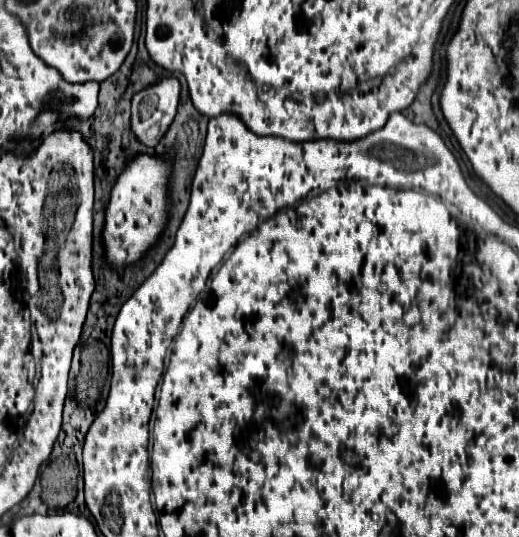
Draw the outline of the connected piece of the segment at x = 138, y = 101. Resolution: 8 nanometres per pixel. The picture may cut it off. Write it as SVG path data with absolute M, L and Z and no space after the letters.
M166 77L132 97L130 129L140 143L146 143L146 131L154 123L160 123L160 137L168 131L176 115L178 97L180 83L176 77Z

